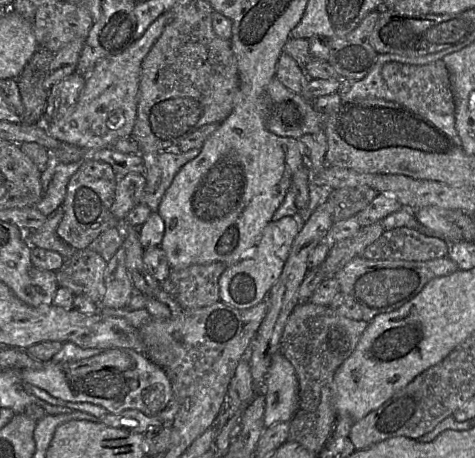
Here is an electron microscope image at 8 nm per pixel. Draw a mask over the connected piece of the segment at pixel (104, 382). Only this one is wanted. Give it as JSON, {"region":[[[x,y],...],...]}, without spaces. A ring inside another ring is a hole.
{"region":[[[113,348],[79,361],[40,363],[36,369],[19,372],[24,383],[37,386],[51,396],[69,402],[88,402],[105,408],[109,413],[135,409],[156,416],[165,409],[174,393],[165,371],[143,353],[132,349]]]}

